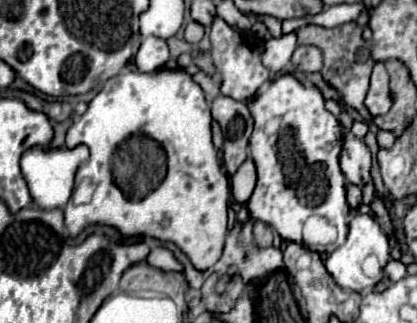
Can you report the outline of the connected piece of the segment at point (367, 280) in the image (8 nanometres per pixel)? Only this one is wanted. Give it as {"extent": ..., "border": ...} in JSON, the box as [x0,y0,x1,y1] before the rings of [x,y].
{"extent":[326,214,390,292],"border":[[[356,214],[348,222],[348,236],[344,244],[340,244],[332,254],[326,258],[326,270],[334,276],[338,286],[364,292],[368,288],[374,288],[384,278],[384,266],[390,260],[390,246],[388,236],[380,228],[380,224],[374,220],[372,214]]]}

